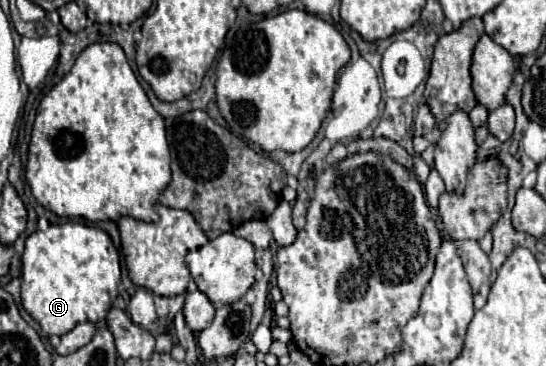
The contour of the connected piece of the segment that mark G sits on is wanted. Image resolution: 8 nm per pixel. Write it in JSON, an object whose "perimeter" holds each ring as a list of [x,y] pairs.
{"perimeter":[[[66,222],[50,226],[46,232],[36,230],[26,238],[26,250],[22,254],[22,306],[48,336],[64,336],[80,322],[100,322],[106,318],[112,305],[125,310],[127,305],[124,299],[118,296],[117,290],[120,279],[118,250],[114,248],[110,236],[100,228],[80,222]]]}

